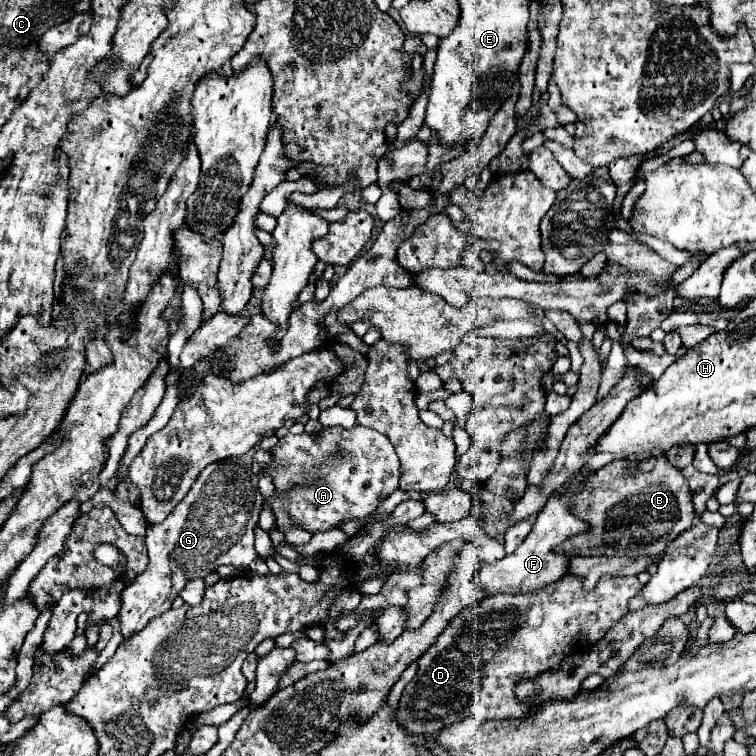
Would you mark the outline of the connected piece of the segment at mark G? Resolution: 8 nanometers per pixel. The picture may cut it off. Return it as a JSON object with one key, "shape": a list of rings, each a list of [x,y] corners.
{"shape":[[[275,435],[267,437],[245,455],[229,457],[205,467],[181,505],[177,505],[163,523],[147,527],[145,543],[149,547],[149,565],[145,573],[137,575],[137,579],[121,591],[121,609],[117,619],[123,641],[135,631],[141,631],[149,619],[169,611],[169,605],[189,579],[203,579],[219,565],[233,565],[235,569],[245,571],[249,563],[257,559],[253,549],[253,527],[259,521],[263,495],[251,473],[251,461],[257,449],[271,449],[277,441],[279,439]]]}

